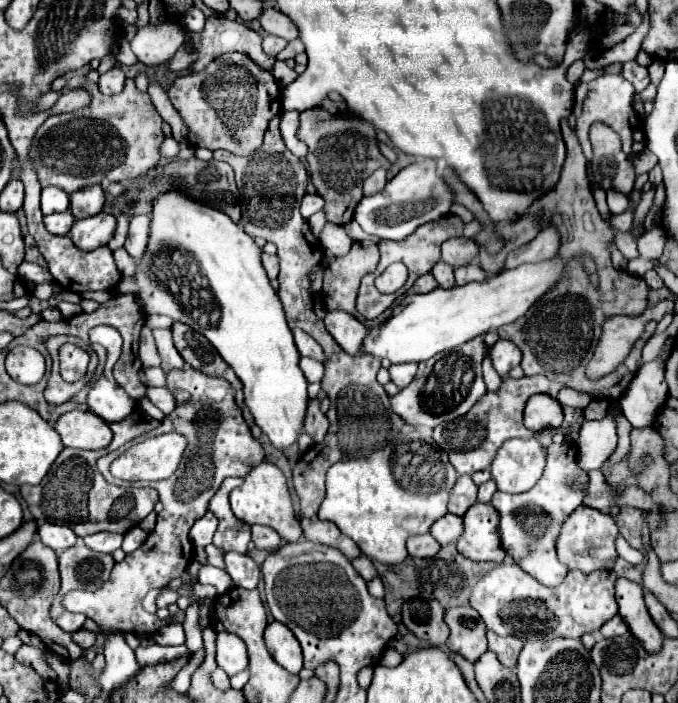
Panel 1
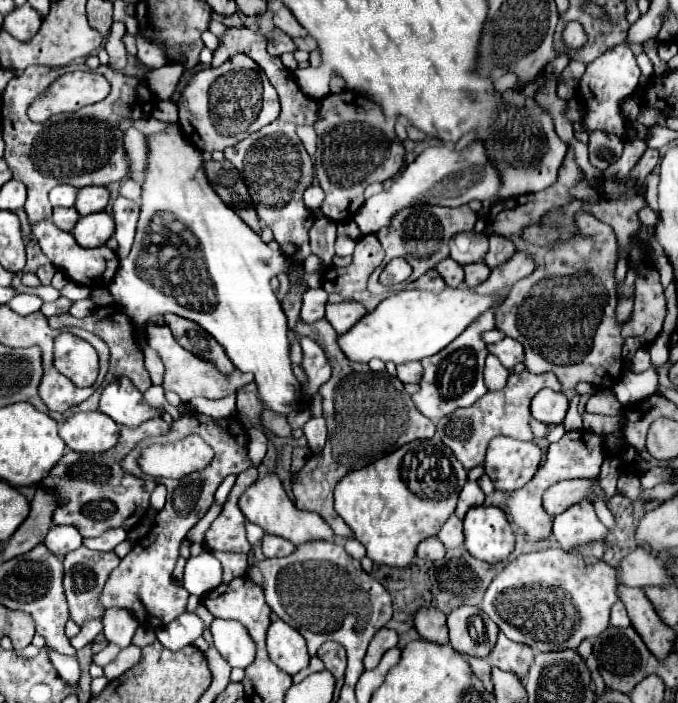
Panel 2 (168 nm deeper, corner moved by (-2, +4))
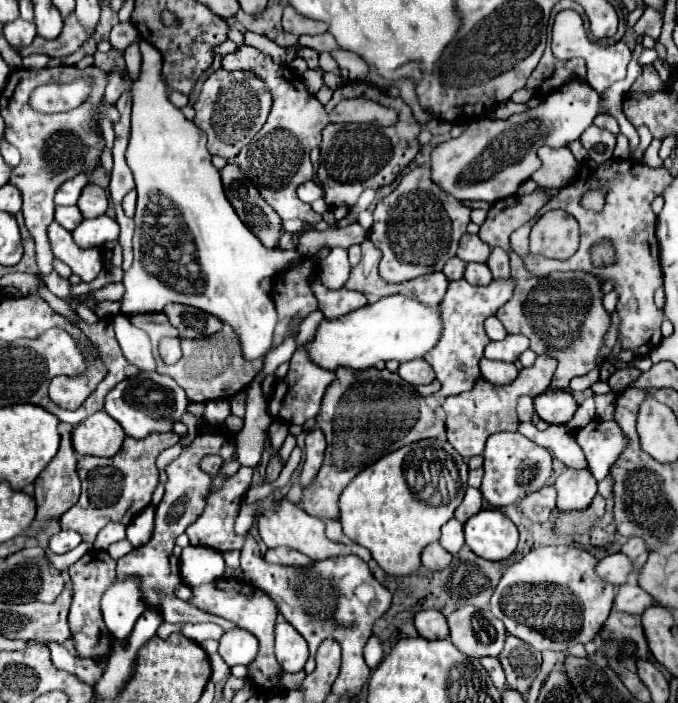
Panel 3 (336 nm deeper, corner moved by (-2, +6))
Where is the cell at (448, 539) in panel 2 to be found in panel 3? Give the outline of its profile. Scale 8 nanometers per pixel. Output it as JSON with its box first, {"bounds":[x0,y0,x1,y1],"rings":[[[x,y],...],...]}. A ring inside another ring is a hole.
{"bounds":[440,518,464,554],"rings":[[[452,518],[450,522],[446,522],[442,526],[442,536],[440,536],[440,544],[444,550],[448,550],[450,554],[458,554],[458,550],[464,546],[464,526]]]}

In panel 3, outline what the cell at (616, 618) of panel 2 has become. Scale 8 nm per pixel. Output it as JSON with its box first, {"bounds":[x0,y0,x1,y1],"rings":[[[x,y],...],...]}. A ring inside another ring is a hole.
{"bounds":[614,580,658,614],"rings":[[[630,580],[626,584],[622,584],[618,588],[616,600],[614,600],[614,608],[620,612],[628,612],[628,614],[642,614],[646,608],[656,606],[658,602],[646,594],[636,580]]]}

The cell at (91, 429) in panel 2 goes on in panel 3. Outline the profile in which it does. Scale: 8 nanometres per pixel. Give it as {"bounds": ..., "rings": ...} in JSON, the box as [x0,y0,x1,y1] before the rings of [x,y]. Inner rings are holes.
{"bounds":[72,410,124,456],"rings":[[[100,410],[74,426],[72,442],[80,456],[114,456],[124,442],[124,430],[114,418]]]}

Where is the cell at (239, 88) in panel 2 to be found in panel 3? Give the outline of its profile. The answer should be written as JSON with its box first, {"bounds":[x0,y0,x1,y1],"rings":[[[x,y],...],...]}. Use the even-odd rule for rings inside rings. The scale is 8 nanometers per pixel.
{"bounds":[194,68,272,158],"rings":[[[220,68],[212,72],[202,86],[200,98],[194,104],[196,110],[194,124],[198,124],[200,130],[206,132],[208,150],[212,156],[234,158],[264,126],[270,106],[272,106],[272,96],[260,78],[256,78],[252,72],[242,72],[242,70],[228,72]]]}

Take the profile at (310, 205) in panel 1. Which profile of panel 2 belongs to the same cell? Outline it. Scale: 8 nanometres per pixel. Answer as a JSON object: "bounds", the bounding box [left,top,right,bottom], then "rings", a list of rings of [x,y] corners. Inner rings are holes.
{"bounds":[304,184,324,212],"rings":[[[312,184],[312,186],[304,192],[304,204],[306,204],[306,208],[310,208],[312,212],[318,212],[318,208],[322,206],[322,202],[324,202],[324,192],[322,192],[322,188],[320,188],[318,184]]]}

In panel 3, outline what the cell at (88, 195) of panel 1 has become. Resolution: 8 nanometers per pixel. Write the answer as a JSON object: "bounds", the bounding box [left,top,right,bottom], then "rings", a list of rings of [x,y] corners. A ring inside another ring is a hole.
{"bounds":[76,184,108,218],"rings":[[[88,184],[76,204],[84,218],[98,218],[108,210],[108,194],[96,184]]]}

